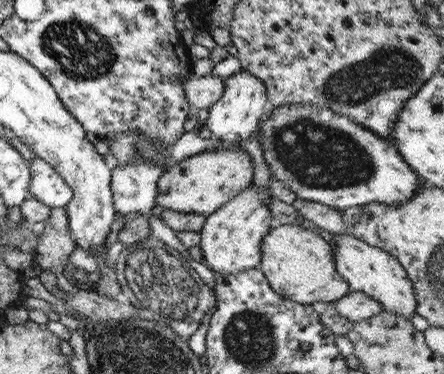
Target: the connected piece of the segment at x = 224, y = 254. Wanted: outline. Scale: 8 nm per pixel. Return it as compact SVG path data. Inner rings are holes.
M255 184L247 185L241 192L229 198L217 211L205 216L199 229L199 247L202 251L205 265L219 274L229 274L239 270L259 267L260 247L263 236L271 229L275 221L271 217L267 203L271 195L267 190L257 188Z

